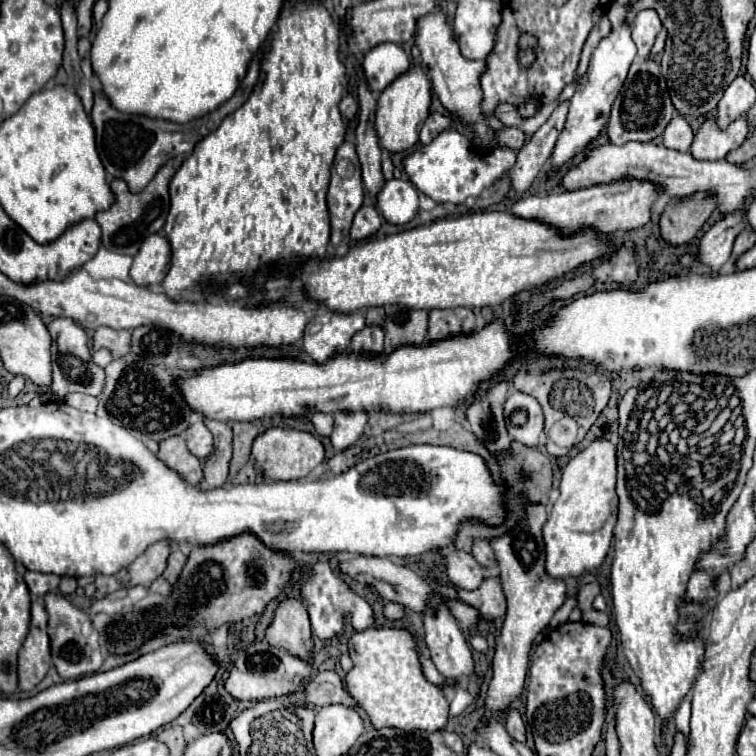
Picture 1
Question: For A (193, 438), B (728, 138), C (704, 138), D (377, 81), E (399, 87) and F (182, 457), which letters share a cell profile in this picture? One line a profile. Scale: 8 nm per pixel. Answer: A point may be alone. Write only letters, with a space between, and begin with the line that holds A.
A
B C
D
E
F

